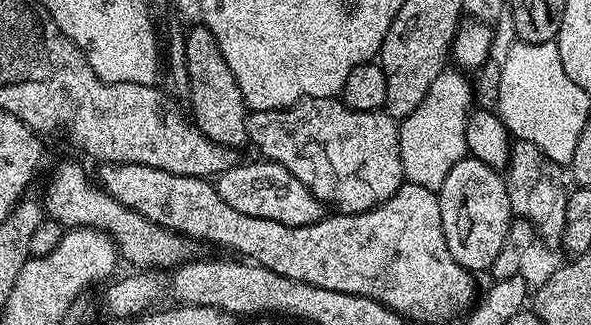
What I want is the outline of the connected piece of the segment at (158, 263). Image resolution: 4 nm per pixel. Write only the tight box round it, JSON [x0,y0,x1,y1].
[44,164,195,270]

